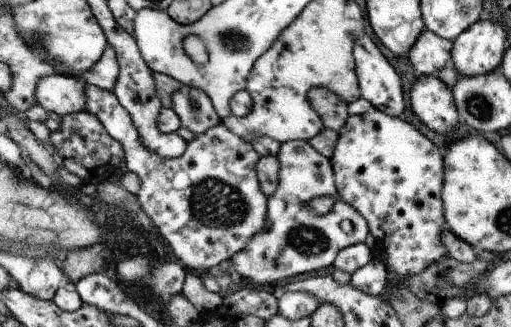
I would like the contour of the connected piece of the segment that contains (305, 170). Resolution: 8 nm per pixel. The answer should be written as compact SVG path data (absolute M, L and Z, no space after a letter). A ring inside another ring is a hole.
M309 141L281 143L276 155L280 162L278 185L275 194L268 197L265 230L255 234L245 250L232 258L233 270L268 289L275 287L279 280L329 268L340 249L359 242L365 243L370 231L361 213L339 198L331 162L319 154ZM327 197L334 198L334 206L329 214L317 216L309 210L307 204L310 199Z

